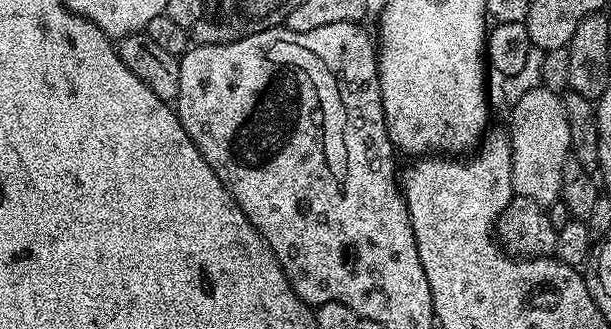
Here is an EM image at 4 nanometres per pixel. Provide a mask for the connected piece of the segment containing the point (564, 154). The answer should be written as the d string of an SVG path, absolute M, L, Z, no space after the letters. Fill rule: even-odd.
M547 85L522 93L511 104L512 127L512 190L519 198L533 199L541 205L551 205L560 197L562 165L573 150L570 121L566 117L564 100Z

